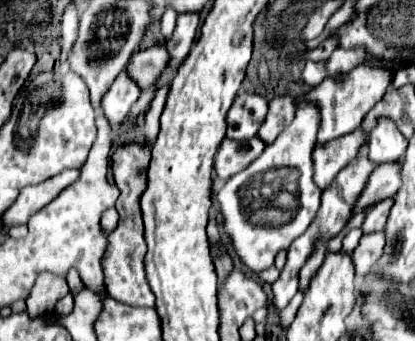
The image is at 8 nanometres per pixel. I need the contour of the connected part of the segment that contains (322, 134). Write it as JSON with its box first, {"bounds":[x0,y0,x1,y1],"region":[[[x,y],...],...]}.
{"bounds":[305,63,393,141],"region":[[[367,63],[357,65],[355,69],[351,69],[349,73],[337,75],[337,77],[327,77],[321,85],[313,87],[305,97],[315,101],[317,107],[321,109],[321,127],[319,127],[319,135],[317,141],[331,141],[339,135],[351,133],[353,129],[357,129],[363,121],[363,117],[373,109],[373,105],[383,97],[383,93],[387,91],[387,87],[393,81],[393,69],[385,67],[373,67]]]}

